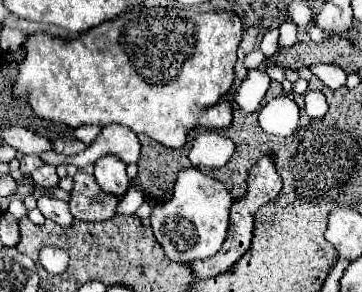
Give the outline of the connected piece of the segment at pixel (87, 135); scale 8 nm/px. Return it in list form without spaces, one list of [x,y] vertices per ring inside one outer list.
[[[81,125],[81,127],[75,129],[75,137],[77,137],[79,141],[83,141],[85,145],[91,145],[91,143],[97,139],[99,131],[101,131],[99,125]]]

